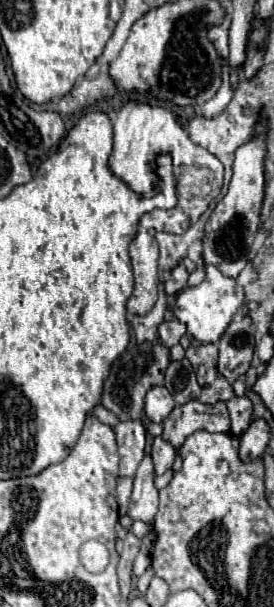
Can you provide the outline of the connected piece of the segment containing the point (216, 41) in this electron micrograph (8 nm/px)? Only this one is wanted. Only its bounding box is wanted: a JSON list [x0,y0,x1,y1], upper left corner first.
[207,23,229,57]

